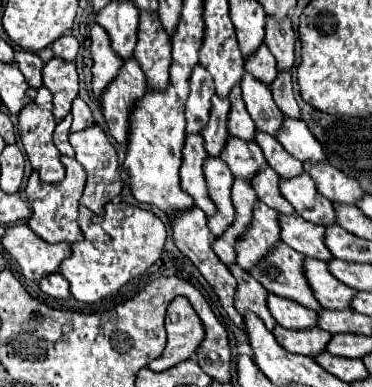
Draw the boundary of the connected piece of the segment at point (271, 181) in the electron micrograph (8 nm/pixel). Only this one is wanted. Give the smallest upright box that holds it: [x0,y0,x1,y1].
[251,165,295,215]

